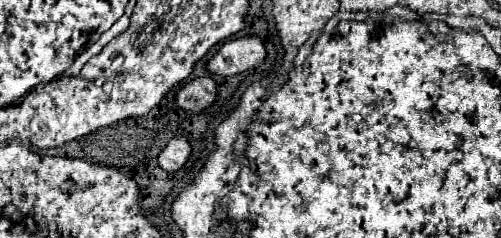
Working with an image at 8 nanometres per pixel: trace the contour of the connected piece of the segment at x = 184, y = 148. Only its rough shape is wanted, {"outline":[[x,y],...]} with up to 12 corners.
{"outline":[[174,137],[160,153],[164,171],[178,171],[186,165],[192,145]]}

